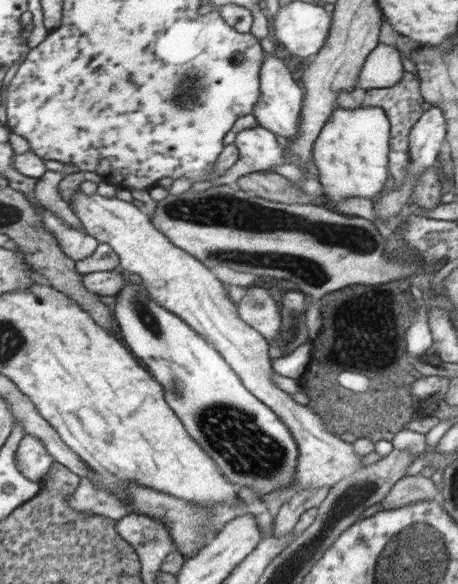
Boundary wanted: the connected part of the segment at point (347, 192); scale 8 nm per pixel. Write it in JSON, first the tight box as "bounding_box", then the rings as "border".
{"bounding_box":[312,107,390,203],"border":[[[334,107],[312,149],[315,177],[322,185],[325,197],[328,197],[331,203],[342,201],[345,197],[366,197],[375,201],[381,195],[390,174],[389,140],[390,123],[383,108]]]}

